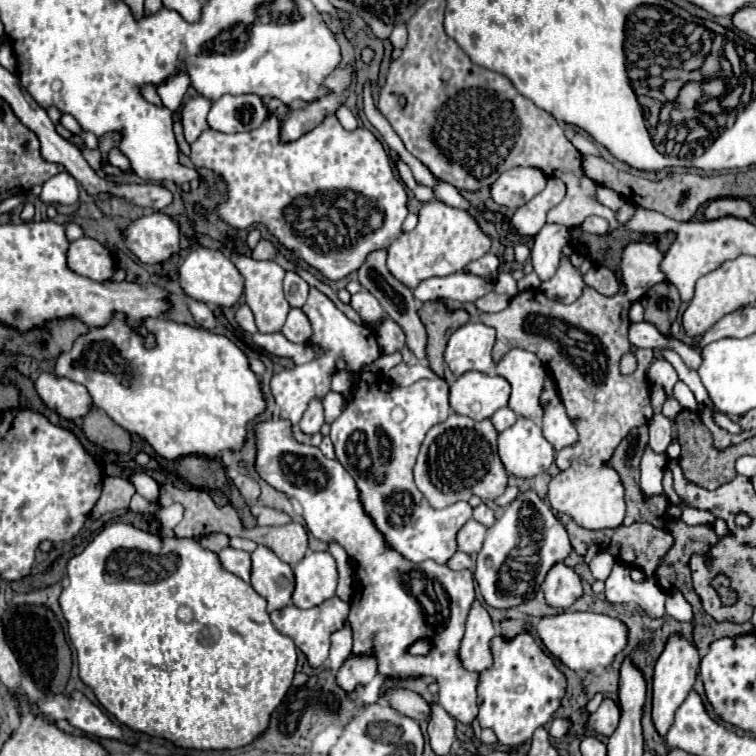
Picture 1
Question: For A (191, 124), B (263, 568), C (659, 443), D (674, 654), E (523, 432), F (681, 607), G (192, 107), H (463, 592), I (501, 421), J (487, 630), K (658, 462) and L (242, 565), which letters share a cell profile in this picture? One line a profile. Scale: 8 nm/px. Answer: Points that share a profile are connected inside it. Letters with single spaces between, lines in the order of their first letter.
A G
B
C
D
E
F
H
I
J
K
L

